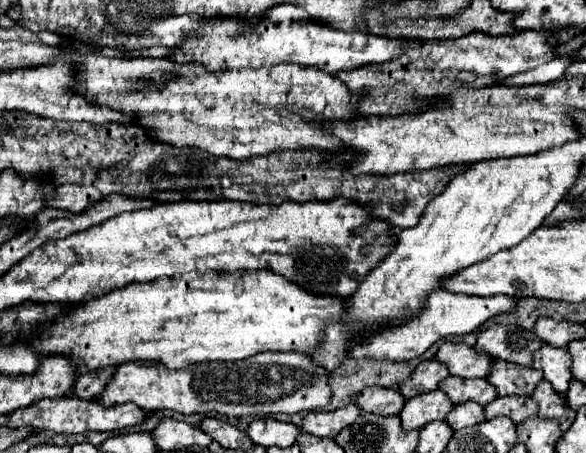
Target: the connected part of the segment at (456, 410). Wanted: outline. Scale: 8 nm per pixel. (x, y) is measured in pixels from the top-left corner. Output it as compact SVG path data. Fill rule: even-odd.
M468 401L468 403L460 403L460 405L454 405L452 411L446 415L446 423L458 431L458 429L464 429L468 425L476 425L480 421L484 421L484 407L474 403L474 401Z

